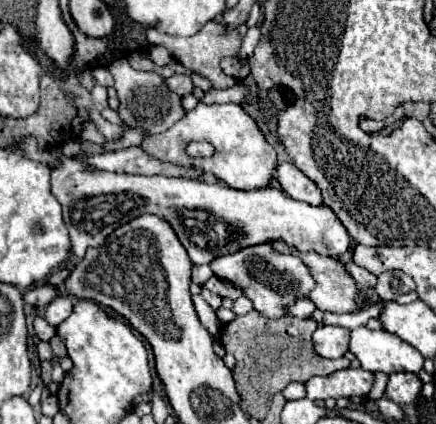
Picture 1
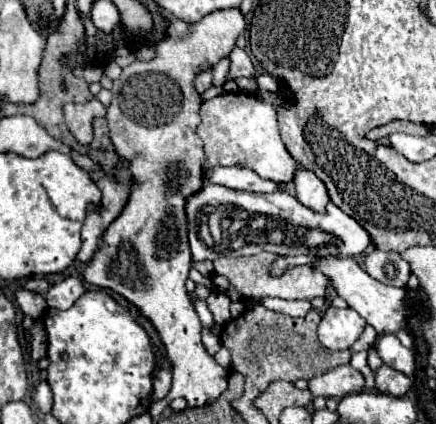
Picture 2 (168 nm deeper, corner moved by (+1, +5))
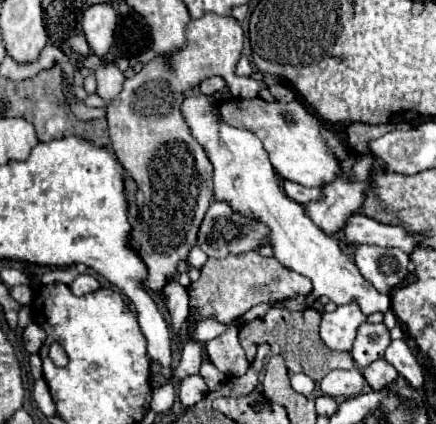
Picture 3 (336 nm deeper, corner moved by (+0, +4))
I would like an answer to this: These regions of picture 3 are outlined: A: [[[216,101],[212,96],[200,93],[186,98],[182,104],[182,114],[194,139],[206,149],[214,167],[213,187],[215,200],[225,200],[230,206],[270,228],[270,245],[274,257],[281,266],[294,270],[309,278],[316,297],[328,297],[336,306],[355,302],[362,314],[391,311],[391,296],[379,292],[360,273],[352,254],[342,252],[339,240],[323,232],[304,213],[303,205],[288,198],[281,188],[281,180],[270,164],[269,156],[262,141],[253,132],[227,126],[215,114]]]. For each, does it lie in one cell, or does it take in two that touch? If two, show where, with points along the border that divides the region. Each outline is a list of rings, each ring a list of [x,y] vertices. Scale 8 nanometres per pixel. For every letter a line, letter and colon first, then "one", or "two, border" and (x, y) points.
A: one

